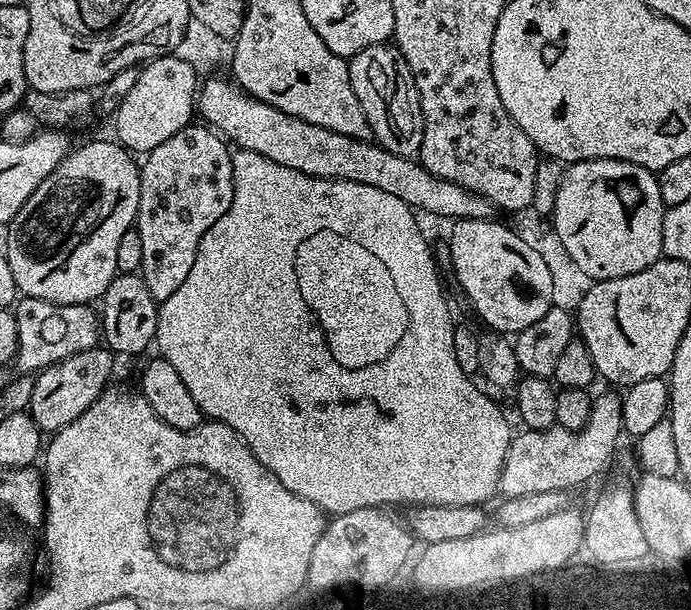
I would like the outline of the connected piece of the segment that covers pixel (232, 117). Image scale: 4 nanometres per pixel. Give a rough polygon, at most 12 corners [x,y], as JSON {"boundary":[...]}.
{"boundary":[[231,79],[198,116],[237,149],[378,186],[420,214],[493,219],[489,200],[419,159],[314,126]]}

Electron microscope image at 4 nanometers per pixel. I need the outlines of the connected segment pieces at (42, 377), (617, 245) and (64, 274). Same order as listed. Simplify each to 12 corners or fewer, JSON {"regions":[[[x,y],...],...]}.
{"regions":[[[97,346],[35,373],[26,411],[55,434],[109,387]],[[565,167],[550,228],[594,282],[661,259],[653,169]],[[73,147],[7,225],[24,296],[91,305],[118,274],[140,164]]]}

